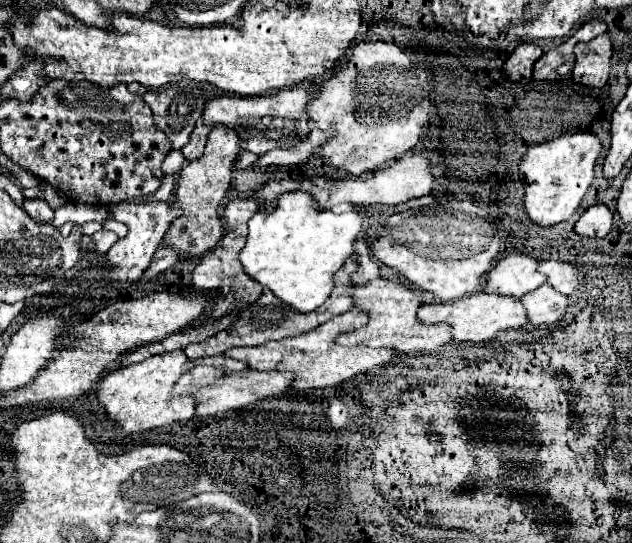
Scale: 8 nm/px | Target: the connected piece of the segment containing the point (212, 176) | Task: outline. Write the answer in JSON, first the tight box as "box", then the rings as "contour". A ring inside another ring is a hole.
{"box":[162,128,240,258],"contour":[[[212,128],[202,158],[186,164],[180,172],[172,202],[174,206],[178,206],[178,210],[182,210],[182,214],[170,226],[170,236],[174,238],[166,238],[162,246],[172,246],[182,258],[202,256],[204,252],[212,250],[222,238],[222,218],[218,216],[218,206],[230,188],[234,160],[240,150],[236,146],[238,140],[240,138],[236,136],[236,132],[230,132],[230,128]]]}

